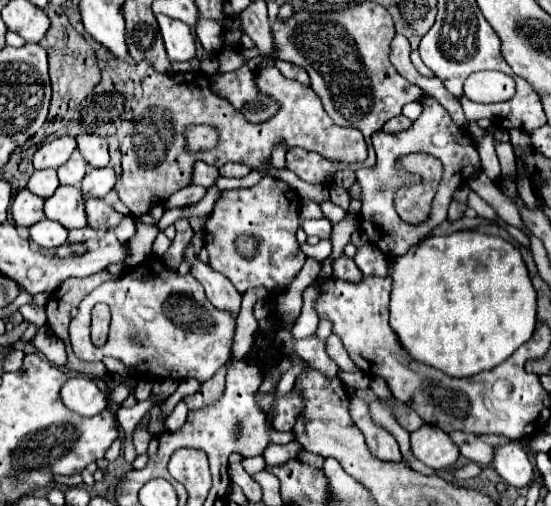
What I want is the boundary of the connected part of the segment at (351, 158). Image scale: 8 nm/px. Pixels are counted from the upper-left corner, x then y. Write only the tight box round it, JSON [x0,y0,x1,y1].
[119,66,367,218]

